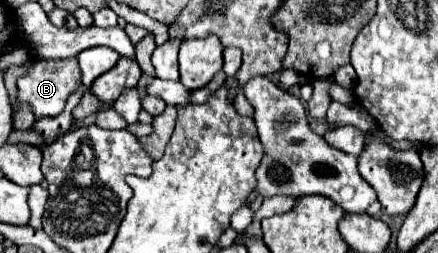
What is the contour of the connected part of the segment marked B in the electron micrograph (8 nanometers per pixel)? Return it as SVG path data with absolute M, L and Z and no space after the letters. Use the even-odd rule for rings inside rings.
M75 57L69 59L33 59L27 73L17 79L17 101L27 103L35 119L55 117L63 111L67 97L81 83L81 69Z

